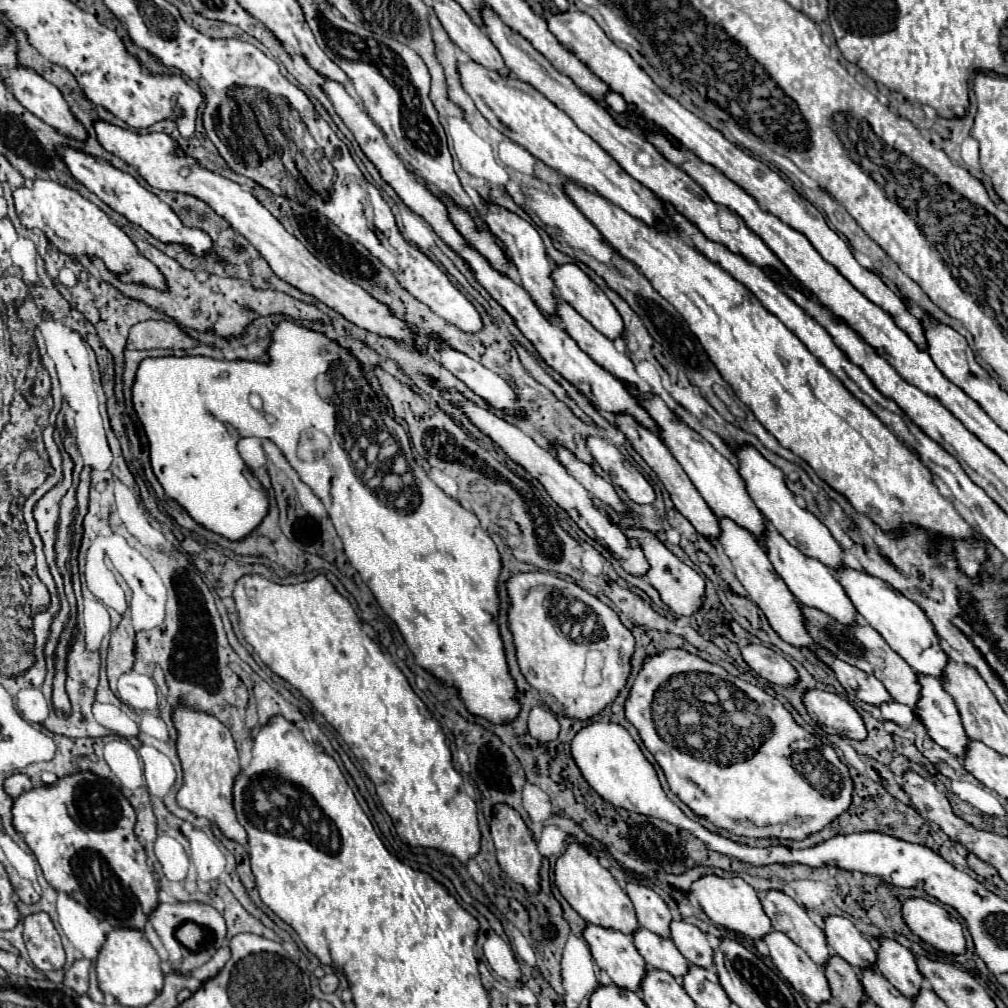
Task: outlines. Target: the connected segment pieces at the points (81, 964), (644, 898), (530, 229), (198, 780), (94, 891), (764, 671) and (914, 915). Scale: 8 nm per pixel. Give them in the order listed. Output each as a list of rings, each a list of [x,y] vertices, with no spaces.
[[[76,960],[64,976],[64,986],[76,990],[78,994],[88,992],[88,970],[90,970],[90,960]]]
[[[628,884],[626,894],[636,908],[638,922],[642,928],[654,932],[660,938],[670,938],[672,914],[666,902],[654,890],[640,884]]]
[[[486,202],[484,220],[490,226],[490,230],[506,244],[506,248],[508,248],[508,252],[512,256],[512,262],[516,264],[516,268],[520,272],[520,280],[522,280],[522,286],[526,288],[526,292],[532,296],[532,300],[538,304],[538,308],[552,320],[552,314],[548,314],[548,310],[552,310],[552,302],[548,302],[548,290],[552,290],[552,294],[556,294],[554,282],[550,278],[552,264],[546,258],[546,250],[544,250],[542,238],[540,238],[538,230],[534,228],[534,224],[530,220],[510,212],[508,208],[492,204],[492,202]]]
[[[184,706],[174,712],[174,724],[178,730],[178,756],[184,770],[184,784],[178,790],[178,806],[192,812],[194,816],[208,818],[226,838],[242,846],[248,844],[248,834],[234,812],[232,788],[236,776],[240,774],[240,764],[230,730],[220,720]]]
[[[80,772],[62,778],[52,786],[20,794],[14,800],[12,816],[14,828],[24,836],[24,842],[34,852],[44,878],[56,892],[68,894],[110,926],[132,926],[134,930],[144,930],[150,912],[158,906],[158,886],[146,864],[146,852],[134,834],[134,808],[118,786],[90,772]]]
[[[748,644],[740,650],[744,662],[762,678],[778,686],[790,686],[798,680],[798,672],[794,666],[774,650],[764,644]]]
[[[910,898],[902,906],[902,916],[908,928],[926,944],[934,946],[944,954],[964,954],[966,940],[962,924],[952,918],[942,906],[922,900]]]

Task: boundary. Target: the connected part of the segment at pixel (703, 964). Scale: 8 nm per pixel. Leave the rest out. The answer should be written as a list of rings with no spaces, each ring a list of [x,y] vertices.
[[[674,920],[672,922],[672,942],[680,950],[680,954],[694,966],[700,968],[712,968],[714,966],[714,950],[708,944],[706,934],[684,922],[684,920]]]

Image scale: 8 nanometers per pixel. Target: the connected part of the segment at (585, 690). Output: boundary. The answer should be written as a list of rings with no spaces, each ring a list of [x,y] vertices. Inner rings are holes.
[[[548,572],[516,574],[508,580],[510,596],[510,632],[516,644],[520,670],[530,686],[540,694],[540,700],[558,716],[572,720],[588,720],[600,714],[626,686],[630,676],[630,660],[634,654],[634,636],[620,622],[618,614],[602,604],[596,596],[588,594],[574,582],[566,582]]]

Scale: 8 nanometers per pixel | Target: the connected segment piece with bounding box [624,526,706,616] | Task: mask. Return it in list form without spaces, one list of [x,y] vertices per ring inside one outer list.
[[[628,526],[628,528],[624,528],[624,534],[626,534],[626,538],[640,542],[640,548],[642,548],[642,552],[650,564],[650,570],[646,572],[644,580],[648,580],[648,584],[658,590],[662,602],[666,606],[670,606],[670,610],[674,614],[680,614],[680,616],[692,616],[694,612],[698,612],[704,604],[704,588],[706,588],[704,578],[696,570],[686,566],[678,556],[674,556],[652,532],[648,532],[644,528]]]

